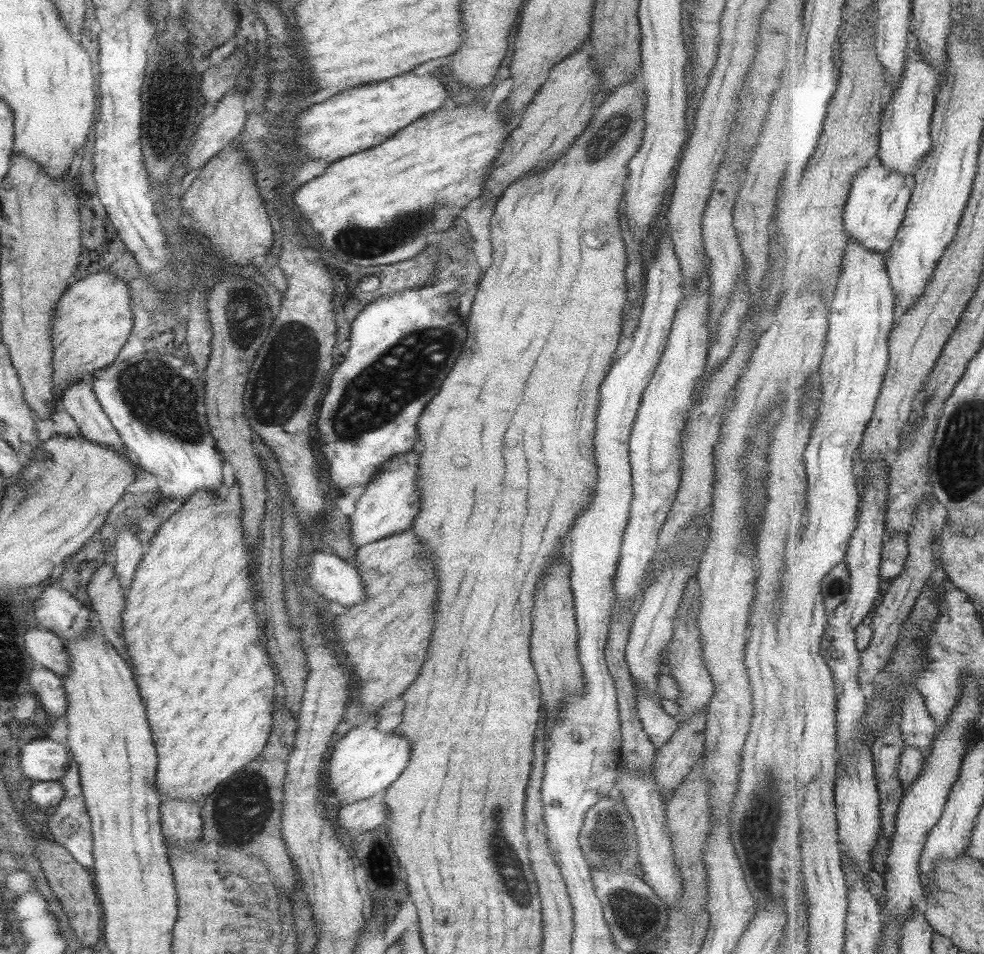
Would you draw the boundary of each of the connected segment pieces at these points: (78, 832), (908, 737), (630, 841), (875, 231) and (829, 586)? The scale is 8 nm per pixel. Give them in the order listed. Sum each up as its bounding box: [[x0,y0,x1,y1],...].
[[47,758,92,869],[900,684,939,755],[578,795,641,878],[845,163,912,256],[821,561,850,614]]

